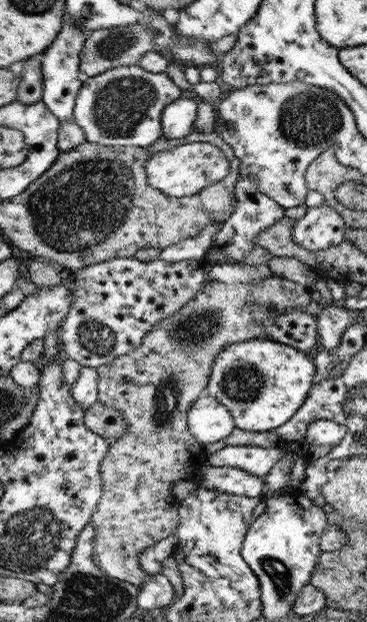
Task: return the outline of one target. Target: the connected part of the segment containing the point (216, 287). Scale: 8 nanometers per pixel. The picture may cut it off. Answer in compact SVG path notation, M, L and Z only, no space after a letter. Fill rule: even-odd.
M275 274L259 285L213 282L205 286L193 300L185 304L181 310L177 310L173 316L155 324L153 330L135 350L119 356L108 366L96 368L99 376L98 401L108 405L109 408L119 410L129 424L127 433L110 443L107 454L101 461L103 493L99 508L92 517L92 525L95 527L92 559L107 576L131 582L137 587L143 586L149 580L150 574L141 569L138 559L141 552L163 538L173 536L180 526L181 502L173 500L171 484L177 480L189 480L197 476L200 469L207 465L204 447L188 428L188 411L197 399L206 394L217 353L233 343L247 339L270 338L265 334L265 330L259 328L259 322L253 316L251 303L255 305L255 301L273 305L277 315L285 313L285 309L299 307L303 311L321 316L323 309L303 285L290 282L284 277L277 277Z

